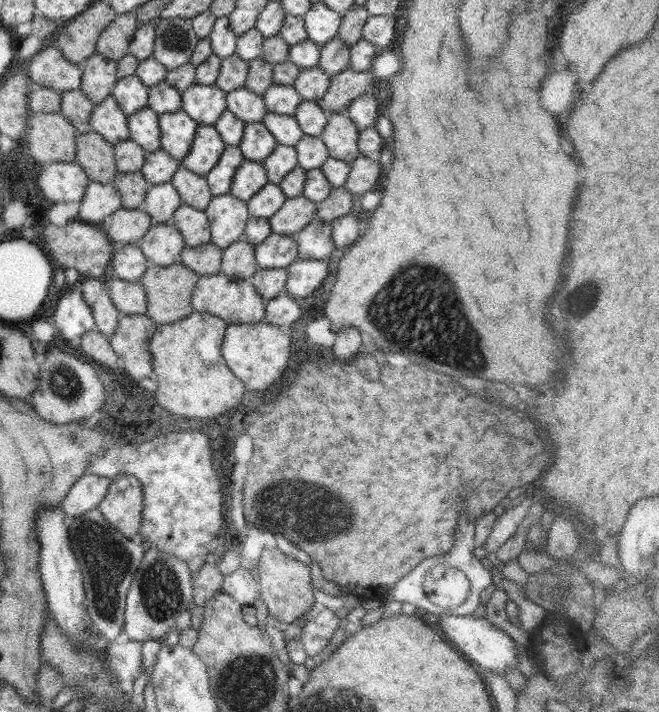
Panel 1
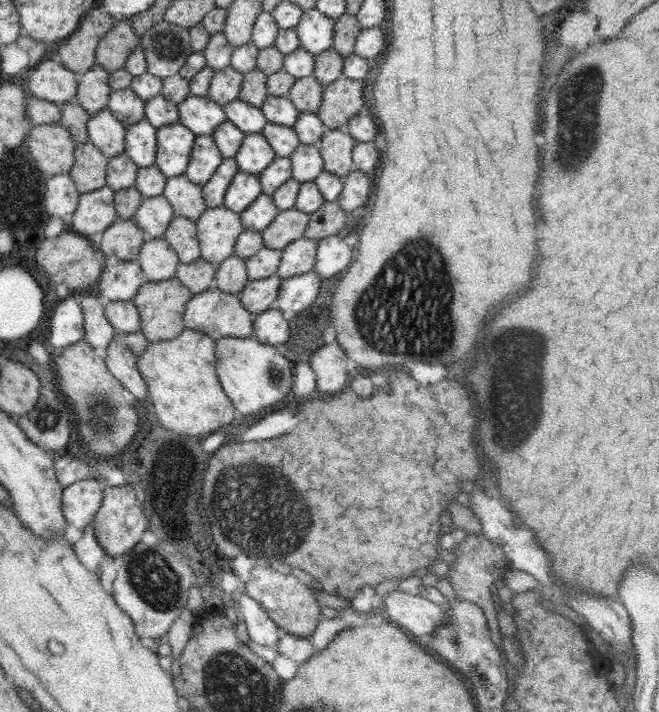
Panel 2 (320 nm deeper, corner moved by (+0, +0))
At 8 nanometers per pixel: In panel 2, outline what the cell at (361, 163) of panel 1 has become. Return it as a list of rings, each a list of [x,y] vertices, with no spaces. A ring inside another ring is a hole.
[[[361,170],[349,172],[343,178],[343,189],[337,202],[340,208],[351,217],[355,216],[357,208],[367,204],[372,191],[372,178]]]

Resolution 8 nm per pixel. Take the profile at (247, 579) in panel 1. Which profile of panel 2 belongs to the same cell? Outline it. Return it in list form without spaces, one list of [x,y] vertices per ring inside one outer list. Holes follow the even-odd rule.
[[[243,592],[236,596],[235,604],[249,640],[263,647],[276,648],[280,640],[279,627],[267,616],[258,601]]]

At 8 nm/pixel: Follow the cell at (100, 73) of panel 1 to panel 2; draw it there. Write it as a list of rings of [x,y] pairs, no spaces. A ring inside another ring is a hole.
[[[97,63],[88,72],[78,77],[76,103],[89,115],[107,108],[110,93],[109,72]]]

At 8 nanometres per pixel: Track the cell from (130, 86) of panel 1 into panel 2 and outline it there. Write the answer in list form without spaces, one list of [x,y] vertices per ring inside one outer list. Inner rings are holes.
[[[128,87],[122,90],[112,91],[109,96],[108,106],[116,120],[119,120],[125,128],[140,122],[145,117],[145,102],[134,94]]]

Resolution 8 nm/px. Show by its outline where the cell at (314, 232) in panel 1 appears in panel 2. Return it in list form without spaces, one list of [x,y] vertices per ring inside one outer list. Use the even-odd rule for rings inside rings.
[[[302,237],[282,249],[280,266],[276,275],[282,280],[306,274],[313,270],[317,241]]]

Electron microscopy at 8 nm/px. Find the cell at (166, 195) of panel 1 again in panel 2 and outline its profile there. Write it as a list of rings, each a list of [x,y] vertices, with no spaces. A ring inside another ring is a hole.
[[[164,195],[144,199],[136,212],[134,222],[149,238],[162,238],[174,212]]]

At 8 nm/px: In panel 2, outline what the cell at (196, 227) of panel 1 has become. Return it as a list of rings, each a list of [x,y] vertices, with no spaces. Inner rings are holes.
[[[174,216],[162,238],[176,251],[180,263],[188,264],[201,257],[197,224],[186,217]]]

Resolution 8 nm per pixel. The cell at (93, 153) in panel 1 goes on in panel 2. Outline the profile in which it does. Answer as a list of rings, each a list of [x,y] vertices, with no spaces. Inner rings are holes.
[[[76,144],[73,156],[75,162],[69,176],[79,193],[92,192],[107,185],[106,168],[109,160],[94,144]]]

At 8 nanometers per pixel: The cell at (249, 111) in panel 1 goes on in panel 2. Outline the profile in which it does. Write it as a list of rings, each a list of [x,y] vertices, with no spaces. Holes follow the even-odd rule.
[[[236,99],[223,106],[227,120],[246,134],[261,133],[267,125],[267,118],[260,108]]]

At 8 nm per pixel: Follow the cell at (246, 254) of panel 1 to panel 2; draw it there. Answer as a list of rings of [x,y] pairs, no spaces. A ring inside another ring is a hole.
[[[235,254],[228,256],[216,269],[213,286],[224,293],[238,296],[249,282],[245,259]]]

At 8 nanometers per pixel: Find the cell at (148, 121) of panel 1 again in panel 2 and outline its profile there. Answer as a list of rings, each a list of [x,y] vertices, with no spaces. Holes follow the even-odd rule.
[[[144,117],[140,122],[125,128],[126,155],[139,168],[155,165],[157,128]]]

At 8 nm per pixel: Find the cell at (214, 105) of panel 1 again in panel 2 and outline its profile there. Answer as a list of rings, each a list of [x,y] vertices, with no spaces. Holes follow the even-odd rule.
[[[190,95],[179,105],[179,123],[183,124],[196,137],[211,136],[216,127],[227,120],[224,109],[209,96]]]

